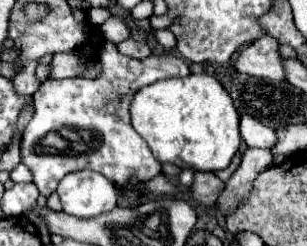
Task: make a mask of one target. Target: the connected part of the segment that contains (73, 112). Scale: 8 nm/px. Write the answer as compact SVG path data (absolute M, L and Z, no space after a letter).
M106 42L106 44L102 46L102 50L98 50L98 52L104 52L104 54L100 54L100 60L102 60L102 74L100 74L100 76L96 76L96 78L64 78L64 80L48 78L48 80L38 88L38 92L32 96L32 98L34 98L34 108L36 108L36 112L34 112L34 118L30 120L30 124L28 124L26 130L24 130L22 144L20 144L20 160L22 160L22 164L26 164L26 166L30 168L32 176L34 176L34 184L38 186L40 194L46 196L46 198L56 190L58 182L60 182L68 172L74 172L74 170L94 170L94 172L100 172L100 174L104 174L104 176L106 176L112 184L116 184L116 186L122 186L122 184L124 184L128 178L132 178L132 176L136 176L140 182L146 182L146 180L152 180L154 176L160 174L162 164L150 154L150 148L146 146L146 142L142 142L142 138L134 132L134 128L132 128L132 124L130 124L130 112L128 112L128 108L130 108L130 102L132 102L134 94L136 94L140 88L144 88L146 84L152 84L152 82L164 80L164 78L186 78L186 76L190 74L190 68L186 66L186 62L184 62L182 58L176 58L176 56L170 56L170 54L164 54L164 56L148 56L148 58L144 58L144 60L128 58L128 56L122 56L122 54L116 50L116 44L112 44L112 42Z

